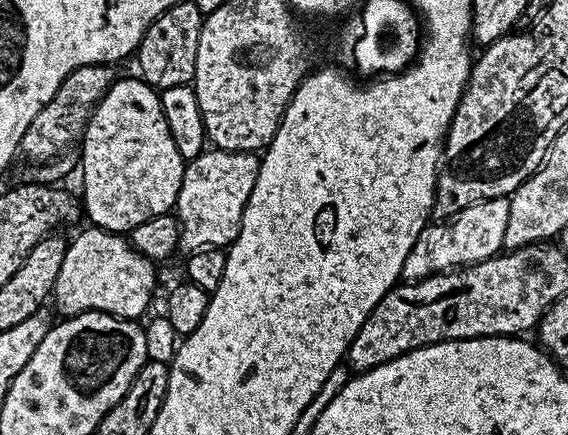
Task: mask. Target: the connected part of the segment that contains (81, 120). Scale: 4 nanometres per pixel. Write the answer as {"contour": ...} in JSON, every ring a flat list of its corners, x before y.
{"contour":[[107,64,78,66,78,70,70,73,62,82,62,86,58,86,54,98,50,98,50,102,46,102,46,106,38,110,34,122,30,122,22,138,19,151,25,152,32,160,51,162,65,155,71,144,79,145,84,134,84,127,87,126,88,119,92,117,93,110,113,84,112,71,113,69]]}

